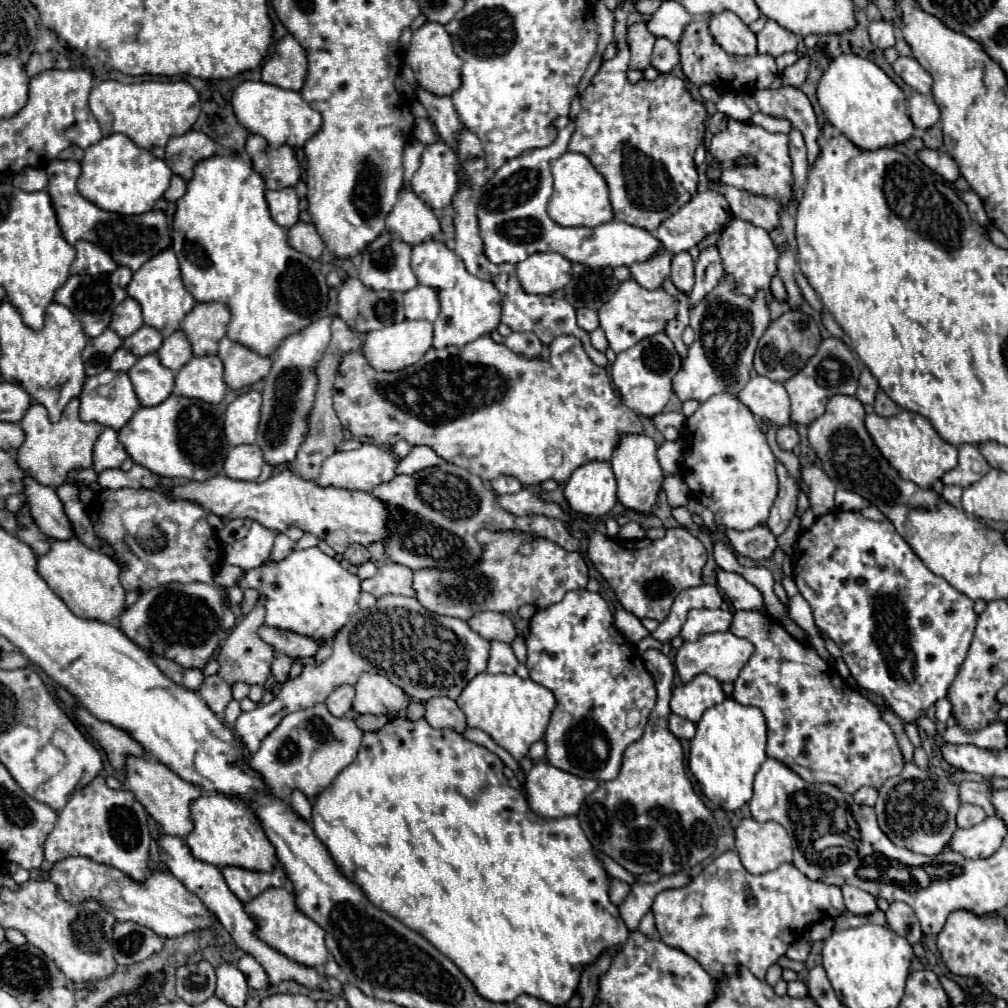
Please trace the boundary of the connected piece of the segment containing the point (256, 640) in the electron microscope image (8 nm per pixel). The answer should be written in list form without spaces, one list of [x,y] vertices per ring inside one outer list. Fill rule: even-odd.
[[[260,596],[258,602],[256,602],[256,606],[254,606],[254,610],[248,616],[244,616],[242,622],[238,622],[232,628],[232,632],[228,634],[226,642],[220,648],[220,654],[216,658],[218,664],[220,664],[218,676],[222,680],[226,680],[230,686],[236,684],[236,682],[264,686],[266,680],[268,680],[268,676],[272,674],[270,666],[272,666],[272,660],[274,660],[274,650],[272,650],[272,646],[268,646],[266,642],[262,642],[260,636],[258,636],[258,628],[264,624],[264,614],[266,614],[266,610],[264,610],[264,598]]]

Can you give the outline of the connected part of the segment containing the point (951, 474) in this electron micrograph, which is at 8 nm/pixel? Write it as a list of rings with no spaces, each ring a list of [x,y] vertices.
[[[962,444],[962,446],[958,446],[958,466],[948,470],[942,476],[942,482],[966,488],[966,486],[978,482],[988,470],[990,470],[990,466],[984,460],[978,446]]]

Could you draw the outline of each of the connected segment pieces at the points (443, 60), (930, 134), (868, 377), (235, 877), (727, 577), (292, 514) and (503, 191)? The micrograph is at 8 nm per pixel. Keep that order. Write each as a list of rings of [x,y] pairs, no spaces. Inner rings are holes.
[[[426,22],[418,30],[414,30],[414,36],[412,36],[412,42],[410,42],[410,48],[406,52],[406,60],[404,62],[414,70],[414,76],[420,82],[420,86],[430,90],[432,94],[448,96],[460,86],[462,60],[454,54],[450,34],[446,32],[446,28],[442,24]]]
[[[936,124],[936,126],[928,128],[922,134],[922,140],[924,140],[926,148],[942,148],[942,130],[940,130],[940,126]]]
[[[864,368],[862,374],[860,374],[860,386],[858,386],[856,398],[862,404],[872,404],[874,402],[874,396],[876,396],[876,390],[878,390],[878,380],[870,374],[868,368]]]
[[[280,864],[274,868],[274,872],[252,872],[252,870],[244,870],[244,868],[236,868],[236,866],[226,866],[226,868],[222,868],[222,874],[226,878],[228,888],[242,902],[254,900],[258,894],[262,894],[262,890],[282,888],[288,880],[286,872]]]
[[[716,568],[716,578],[718,578],[718,586],[732,600],[734,610],[760,610],[760,612],[766,612],[764,600],[762,600],[762,594],[758,594],[758,588],[754,588],[750,582],[746,582],[740,574]]]
[[[290,470],[270,476],[262,484],[240,482],[226,476],[210,478],[208,482],[188,482],[176,486],[168,496],[198,502],[218,516],[256,520],[264,528],[270,528],[274,532],[284,532],[286,528],[296,526],[304,532],[314,534],[318,540],[328,542],[338,554],[344,554],[344,550],[354,542],[370,546],[372,542],[384,542],[390,536],[388,506],[382,500],[374,498],[370,492],[338,490],[332,486],[320,488],[314,482],[298,478]]]
[[[570,120],[568,126],[558,132],[554,144],[506,162],[482,188],[478,202],[478,226],[484,242],[484,252],[490,262],[518,264],[536,252],[558,252],[570,262],[578,262],[584,266],[620,268],[632,266],[634,262],[646,262],[658,250],[662,250],[662,244],[648,230],[624,222],[614,220],[596,228],[564,228],[548,216],[546,204],[552,194],[550,162],[552,158],[560,158],[566,152],[572,132],[574,120]],[[508,206],[514,208],[508,210]]]

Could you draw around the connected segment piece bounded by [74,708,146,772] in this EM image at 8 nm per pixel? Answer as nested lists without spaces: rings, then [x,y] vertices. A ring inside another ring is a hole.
[[[76,708],[74,716],[84,728],[88,728],[92,738],[100,742],[114,770],[124,772],[128,756],[142,756],[142,758],[146,756],[146,750],[126,730],[94,718],[86,708]]]

